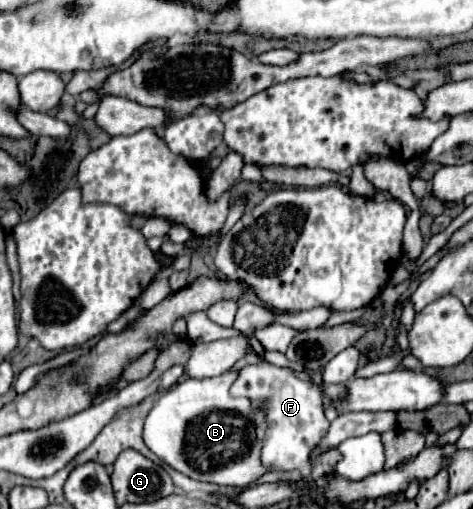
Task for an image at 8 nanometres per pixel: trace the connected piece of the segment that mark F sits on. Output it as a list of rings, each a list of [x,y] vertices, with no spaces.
[[[269,362],[257,366],[245,366],[241,376],[235,380],[231,388],[233,396],[247,396],[257,406],[265,400],[267,416],[273,422],[269,428],[269,436],[261,454],[261,460],[271,470],[303,470],[309,466],[309,452],[317,440],[327,432],[329,422],[323,414],[323,398],[319,386],[311,382],[303,382],[293,376],[291,368],[279,368]]]

